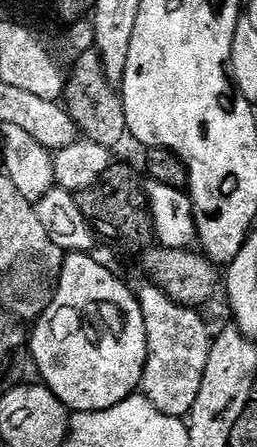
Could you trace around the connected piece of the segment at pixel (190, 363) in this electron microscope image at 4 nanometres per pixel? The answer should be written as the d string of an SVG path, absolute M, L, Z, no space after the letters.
M146 283L142 292L136 293L147 326L147 362L143 370L141 388L143 395L155 406L155 410L168 416L188 417L195 398L199 398L199 386L203 382L203 370L207 366L211 332L205 325L200 311L176 304L162 288Z

